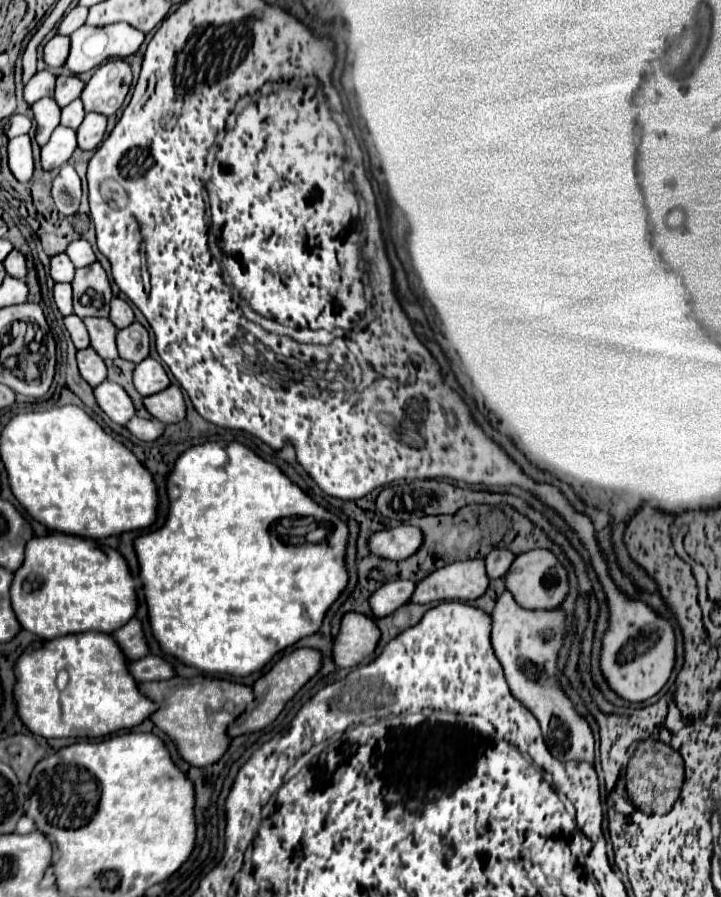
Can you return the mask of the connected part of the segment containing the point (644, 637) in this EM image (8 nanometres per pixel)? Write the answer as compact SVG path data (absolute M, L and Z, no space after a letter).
M619 590L619 596L611 600L611 626L605 634L603 642L603 656L601 656L601 670L611 684L611 688L623 696L629 702L643 702L651 696L655 696L669 680L673 666L675 666L675 628L671 620L657 610L653 610L649 604L629 598Z

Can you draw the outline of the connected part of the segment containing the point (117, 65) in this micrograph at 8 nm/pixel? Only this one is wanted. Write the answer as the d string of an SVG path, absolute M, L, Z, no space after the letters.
M115 58L97 68L93 78L87 82L81 100L87 112L99 112L105 116L115 114L131 88L133 72L123 58Z

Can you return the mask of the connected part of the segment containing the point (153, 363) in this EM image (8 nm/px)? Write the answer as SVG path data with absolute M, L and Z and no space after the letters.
M145 358L141 364L137 364L133 372L133 384L143 396L153 396L165 390L171 384L171 380L161 362L153 358Z

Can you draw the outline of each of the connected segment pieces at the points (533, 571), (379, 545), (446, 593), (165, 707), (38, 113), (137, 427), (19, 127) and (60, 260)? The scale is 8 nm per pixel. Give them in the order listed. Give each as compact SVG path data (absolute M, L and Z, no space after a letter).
M535 548L525 554L519 554L505 576L507 590L513 592L515 600L523 608L557 608L565 602L569 594L569 576L565 566L557 560L551 550Z
M405 524L377 532L369 540L371 552L389 560L405 560L413 556L421 548L421 544L423 544L421 528L405 526Z
M485 558L455 562L421 580L411 602L427 604L441 600L475 600L485 594L487 586L489 576L485 570Z
M205 674L193 678L145 682L141 684L141 690L157 704L161 704L161 708L151 716L155 726L159 726L177 742L179 754L193 766L211 766L223 758L231 744L231 738L227 736L227 726L231 726L247 710L249 698L251 706L255 702L251 686L231 680L225 680L223 684L223 678L213 678Z
M41 98L39 102L33 104L33 114L37 124L35 140L39 142L39 146L43 146L45 142L49 142L53 130L59 126L61 108L57 106L57 102L53 102L53 98Z
M133 418L127 428L139 438L139 440L145 440L145 442L153 442L157 438L163 436L165 432L165 424L159 422L159 420L143 420L143 418Z
M13 114L13 118L9 120L9 124L5 126L5 134L9 138L15 138L15 136L21 136L21 134L29 134L33 126L33 120L27 118L27 116L21 116L21 114Z
M57 254L51 258L51 276L55 282L73 282L75 266L65 254Z

